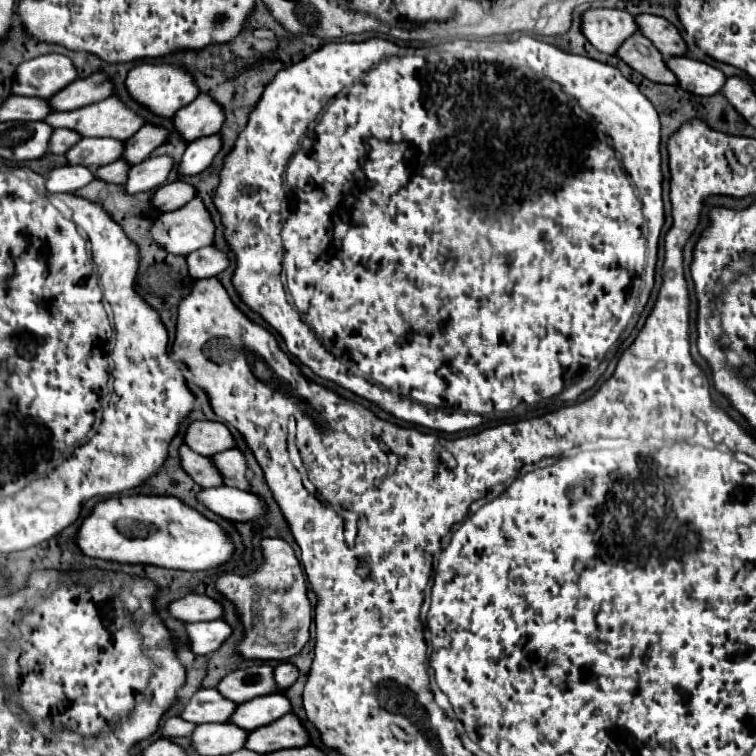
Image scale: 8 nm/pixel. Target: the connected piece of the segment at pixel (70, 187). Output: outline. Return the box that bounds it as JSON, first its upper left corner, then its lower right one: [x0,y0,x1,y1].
[46,166,92,192]

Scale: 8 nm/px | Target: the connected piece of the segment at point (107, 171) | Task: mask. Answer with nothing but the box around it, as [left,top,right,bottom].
[94,160,130,184]

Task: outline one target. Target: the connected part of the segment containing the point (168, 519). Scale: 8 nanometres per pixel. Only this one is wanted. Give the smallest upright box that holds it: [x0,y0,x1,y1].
[74,496,234,570]

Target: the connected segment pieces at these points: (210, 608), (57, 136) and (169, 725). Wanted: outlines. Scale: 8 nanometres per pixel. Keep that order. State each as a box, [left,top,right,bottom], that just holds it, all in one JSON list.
[[168,594,222,624],[48,130,80,154],[160,716,196,738]]

